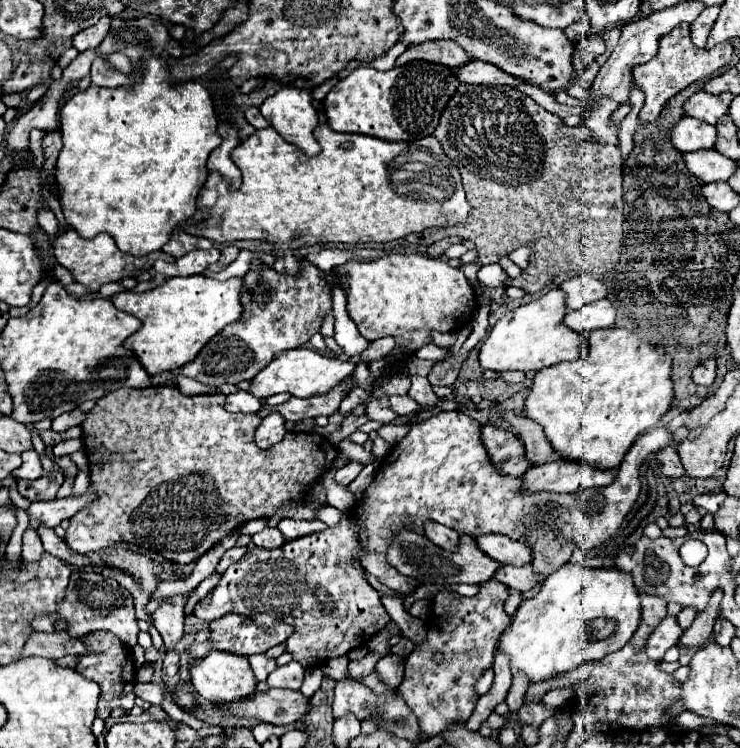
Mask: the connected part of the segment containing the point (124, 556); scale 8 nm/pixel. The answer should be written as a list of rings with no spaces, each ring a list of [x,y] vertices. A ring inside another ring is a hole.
[[[111,549],[105,563],[111,563],[111,567],[119,567],[127,571],[149,595],[155,593],[159,585],[159,575],[157,575],[157,567],[147,557],[125,549]]]

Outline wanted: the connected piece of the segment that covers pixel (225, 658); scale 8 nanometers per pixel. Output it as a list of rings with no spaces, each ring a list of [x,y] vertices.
[[[211,651],[207,657],[191,661],[189,673],[191,673],[191,683],[193,683],[195,691],[203,699],[207,699],[215,705],[219,705],[219,703],[231,705],[231,703],[247,699],[249,695],[255,695],[255,691],[257,691],[255,689],[257,679],[251,671],[251,665],[247,661],[247,657],[243,657],[243,655],[239,657],[239,655],[225,655],[223,651]]]

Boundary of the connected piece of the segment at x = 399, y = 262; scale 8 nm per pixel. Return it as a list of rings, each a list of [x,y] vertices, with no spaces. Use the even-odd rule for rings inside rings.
[[[387,255],[369,263],[357,263],[349,261],[335,269],[339,277],[347,279],[349,285],[349,297],[347,297],[347,313],[351,321],[357,325],[359,333],[367,341],[375,341],[381,337],[391,335],[395,339],[395,345],[401,345],[405,349],[405,355],[415,355],[417,349],[431,343],[431,333],[449,333],[465,327],[477,309],[477,297],[471,289],[467,277],[461,269],[451,267],[449,263],[433,257],[423,255]]]

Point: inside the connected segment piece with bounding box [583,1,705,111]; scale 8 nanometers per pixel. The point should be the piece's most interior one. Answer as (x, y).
(639, 40)

